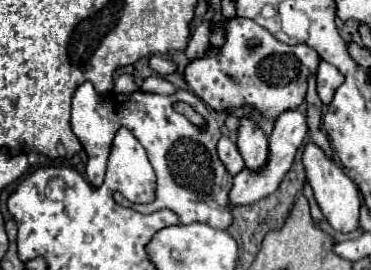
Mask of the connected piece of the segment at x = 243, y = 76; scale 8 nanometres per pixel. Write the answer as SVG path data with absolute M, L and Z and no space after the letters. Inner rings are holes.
M233 17L225 21L225 29L223 29L223 45L219 49L209 47L207 53L199 59L193 59L185 71L183 77L187 81L187 87L205 101L205 105L209 105L215 111L229 111L229 109L237 109L243 105L253 107L255 111L259 111L263 117L275 121L283 111L289 109L297 109L303 101L305 101L305 91L307 91L307 83L305 79L309 79L319 65L319 55L311 49L311 47L303 47L303 45L285 45L281 41L277 41L267 29L263 29L261 25L257 25L253 19L247 17ZM251 41L259 41L259 45L251 47Z

